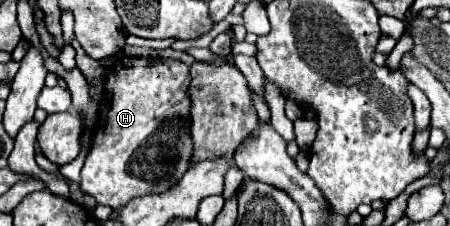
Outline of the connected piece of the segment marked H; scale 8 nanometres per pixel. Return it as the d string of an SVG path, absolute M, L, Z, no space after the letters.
M120 57L108 71L104 81L104 101L100 101L98 123L92 133L92 147L84 161L80 175L80 189L96 199L98 205L122 207L138 195L162 193L174 187L190 169L192 139L190 139L190 99L186 87L190 85L190 67L164 59L146 65L146 59Z

